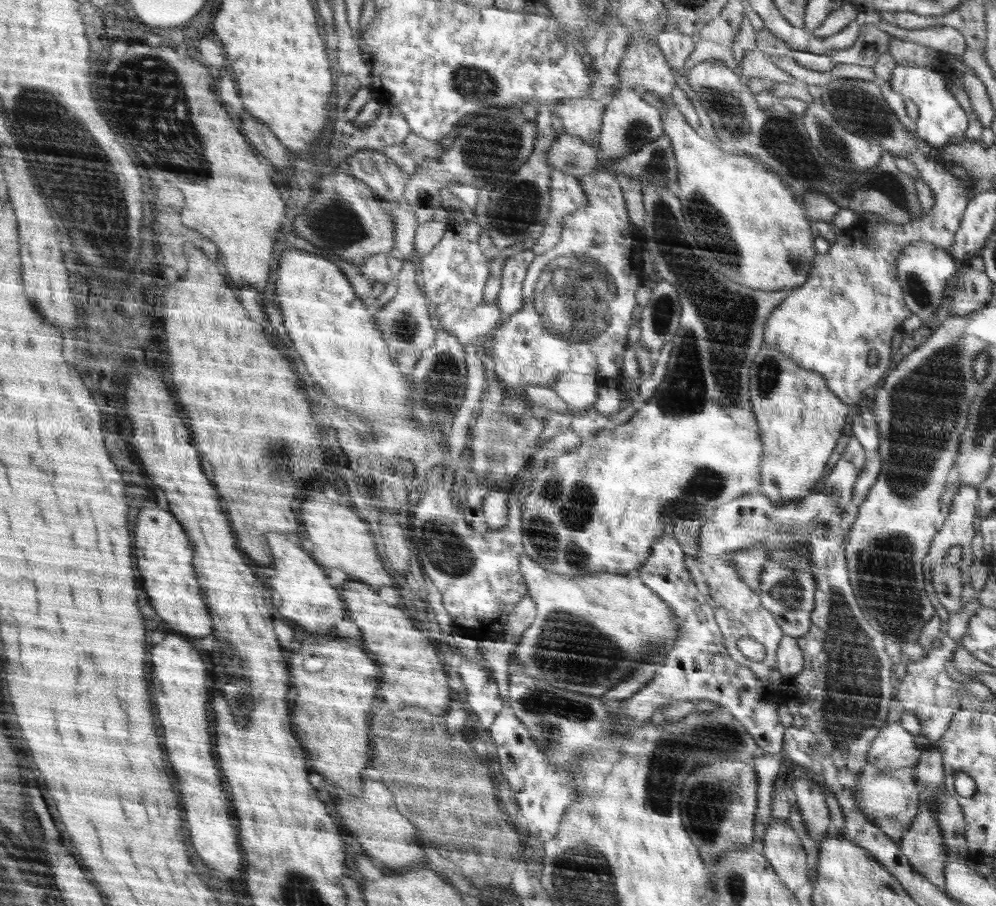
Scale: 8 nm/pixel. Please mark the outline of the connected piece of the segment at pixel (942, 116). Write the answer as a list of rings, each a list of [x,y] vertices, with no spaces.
[[[897,64],[892,71],[892,79],[888,81],[890,88],[898,92],[904,99],[910,98],[918,106],[919,117],[916,123],[918,138],[928,142],[935,148],[946,147],[964,140],[968,128],[968,116],[964,108],[958,104],[954,94],[950,92],[949,79],[943,72],[933,70],[931,66],[908,66]]]

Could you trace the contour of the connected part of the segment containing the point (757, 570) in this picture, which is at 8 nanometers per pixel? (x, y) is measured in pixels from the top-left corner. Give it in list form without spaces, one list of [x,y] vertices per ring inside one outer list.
[[[744,548],[744,550],[724,554],[724,556],[728,556],[735,563],[736,570],[739,571],[743,581],[747,582],[753,591],[759,592],[764,568],[770,560],[769,551],[770,548]]]

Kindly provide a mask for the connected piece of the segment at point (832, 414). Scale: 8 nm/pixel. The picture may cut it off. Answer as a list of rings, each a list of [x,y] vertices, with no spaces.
[[[763,344],[763,349],[755,356],[750,371],[750,394],[765,451],[762,464],[763,480],[756,492],[766,496],[776,508],[778,504],[786,506],[786,502],[798,502],[808,497],[815,492],[814,486],[822,478],[826,462],[830,460],[834,446],[842,434],[848,416],[848,406],[842,404],[843,399],[830,392],[822,374],[805,370],[792,362],[787,355],[784,356],[776,349],[776,344]]]

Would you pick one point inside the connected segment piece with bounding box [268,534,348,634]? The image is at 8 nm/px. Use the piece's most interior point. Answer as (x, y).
(309, 599)

